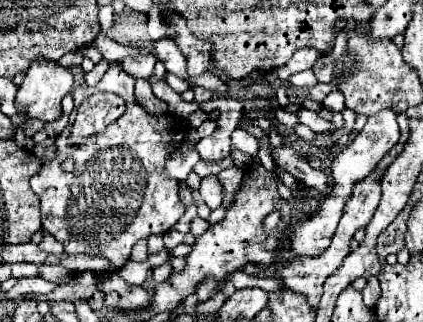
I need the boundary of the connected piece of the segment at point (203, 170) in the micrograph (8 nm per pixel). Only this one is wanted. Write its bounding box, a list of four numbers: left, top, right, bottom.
[194,155,234,177]

